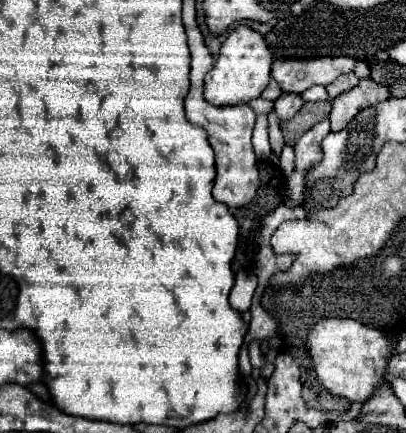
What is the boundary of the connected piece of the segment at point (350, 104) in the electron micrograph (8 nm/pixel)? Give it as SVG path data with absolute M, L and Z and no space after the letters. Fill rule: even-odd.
M360 79L360 85L350 89L348 93L342 93L332 101L332 111L330 111L330 123L332 131L344 129L358 111L364 107L370 107L372 103L380 103L390 97L390 91L386 85L378 85L372 79Z

